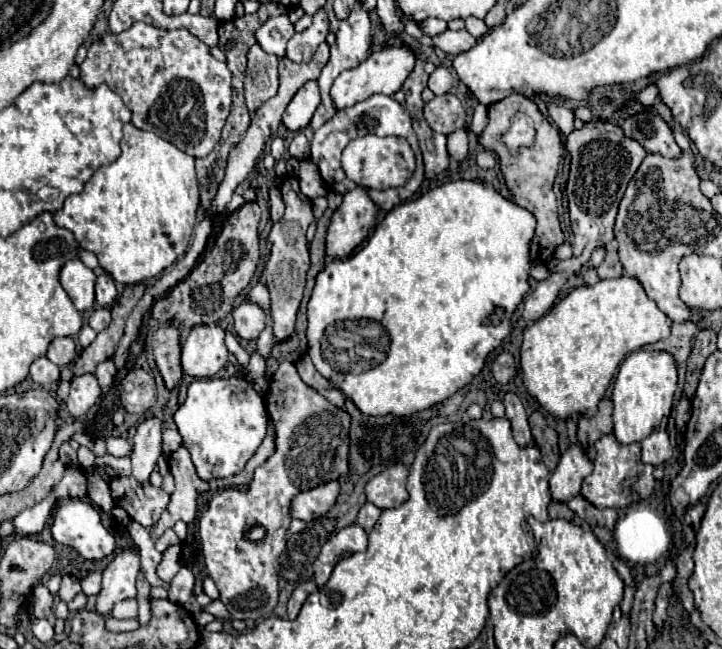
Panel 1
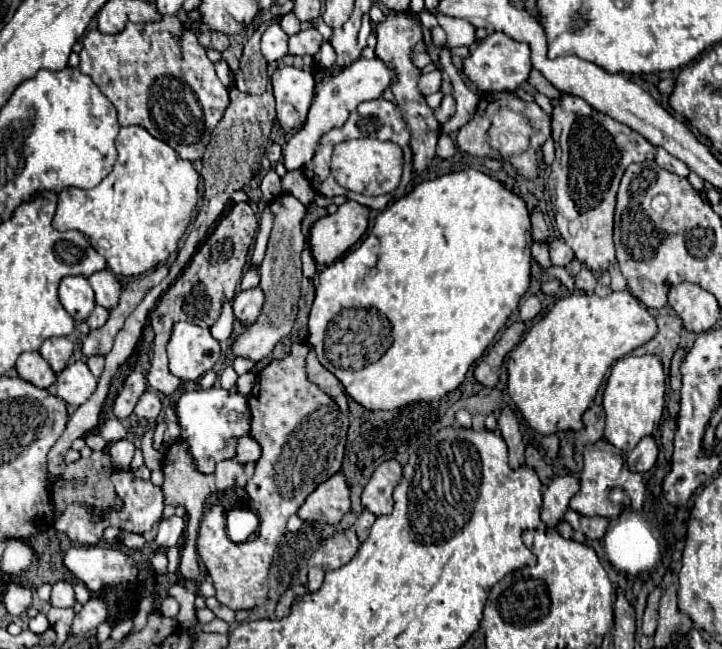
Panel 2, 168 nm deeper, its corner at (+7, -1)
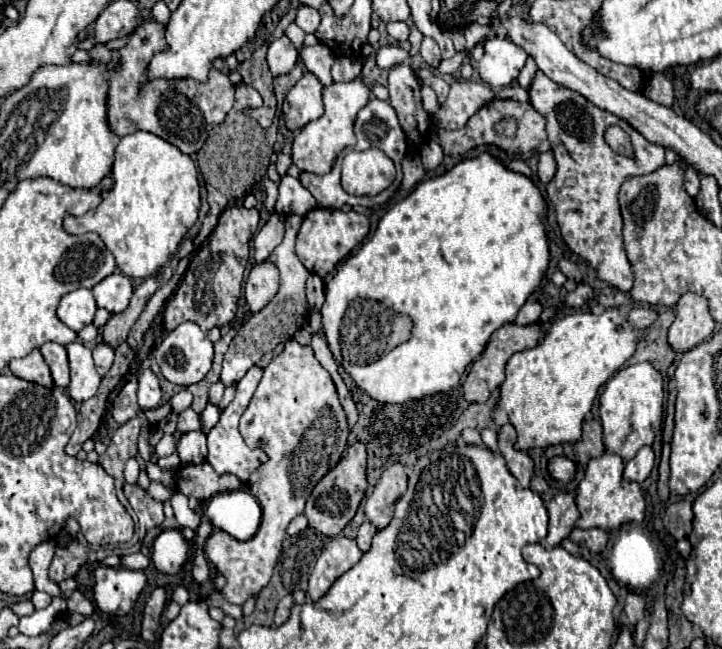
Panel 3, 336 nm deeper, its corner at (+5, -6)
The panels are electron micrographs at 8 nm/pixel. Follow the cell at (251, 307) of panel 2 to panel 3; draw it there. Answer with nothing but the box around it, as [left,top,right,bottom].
[244,260,278,314]

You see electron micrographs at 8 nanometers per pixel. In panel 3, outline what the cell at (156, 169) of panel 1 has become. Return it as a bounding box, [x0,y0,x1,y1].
[64,132,200,278]

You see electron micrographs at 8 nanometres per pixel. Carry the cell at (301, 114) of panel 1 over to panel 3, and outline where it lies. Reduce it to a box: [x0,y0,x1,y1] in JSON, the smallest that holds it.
[282,72,322,132]

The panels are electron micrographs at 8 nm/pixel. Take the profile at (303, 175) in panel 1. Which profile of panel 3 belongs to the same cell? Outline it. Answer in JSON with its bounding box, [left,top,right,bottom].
[276,176,316,214]

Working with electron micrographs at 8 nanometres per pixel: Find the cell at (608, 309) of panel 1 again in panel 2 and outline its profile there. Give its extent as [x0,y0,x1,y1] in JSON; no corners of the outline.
[508,291,658,435]

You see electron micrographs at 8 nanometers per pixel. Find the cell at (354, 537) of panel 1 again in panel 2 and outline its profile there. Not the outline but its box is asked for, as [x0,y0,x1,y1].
[308,529,360,591]

